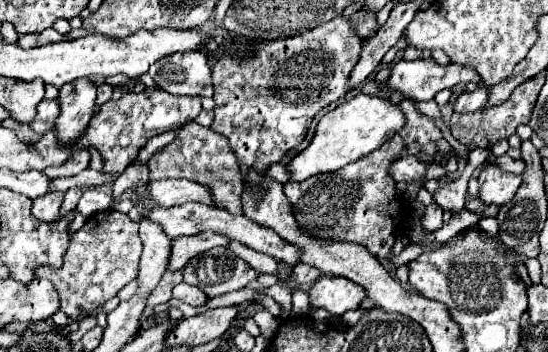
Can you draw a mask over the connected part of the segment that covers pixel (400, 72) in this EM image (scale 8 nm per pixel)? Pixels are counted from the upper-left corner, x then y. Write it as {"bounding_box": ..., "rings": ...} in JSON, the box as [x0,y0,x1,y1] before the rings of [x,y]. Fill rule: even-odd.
{"bounding_box":[361,59,481,101],"rings":[[[417,59],[417,61],[393,63],[391,65],[391,75],[389,75],[389,79],[385,83],[379,83],[377,79],[367,79],[361,85],[361,93],[375,95],[375,97],[391,101],[389,93],[397,91],[403,97],[409,97],[409,99],[415,99],[415,101],[431,101],[441,89],[451,89],[457,83],[469,83],[469,81],[479,83],[481,77],[473,69],[467,69],[467,67],[461,67],[461,65],[455,65],[455,63],[451,63],[449,67],[441,67],[433,59]]]}

